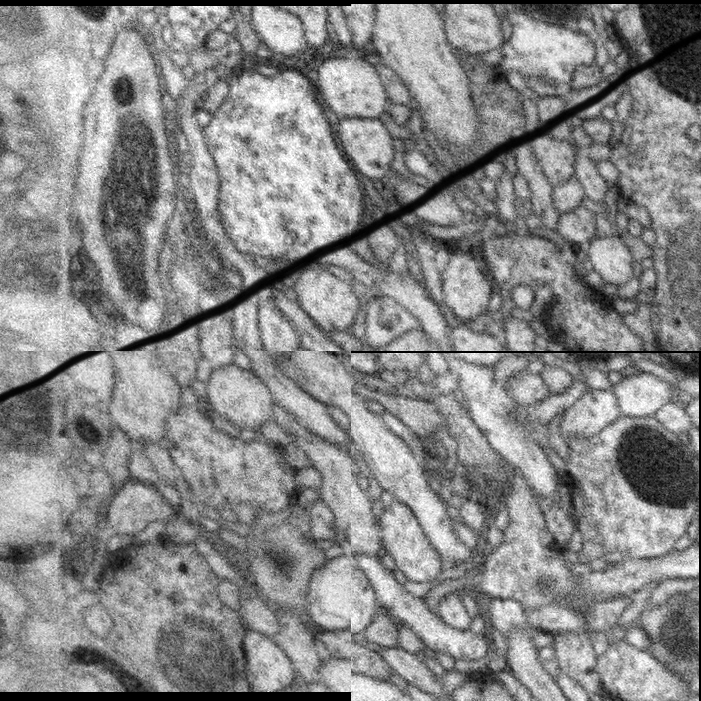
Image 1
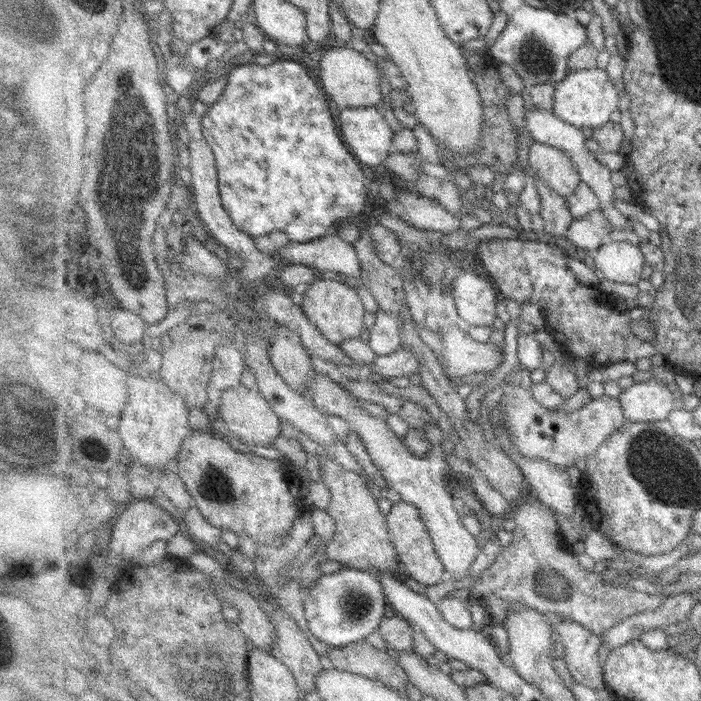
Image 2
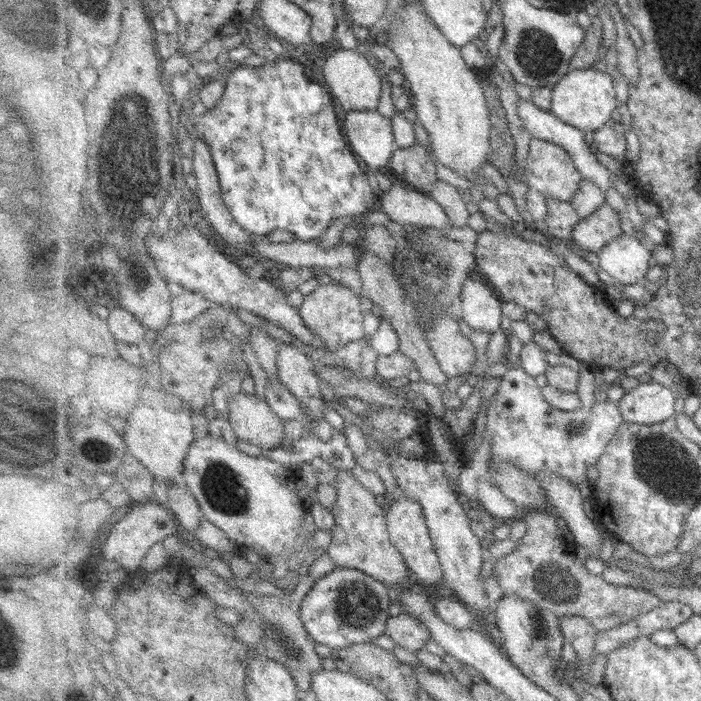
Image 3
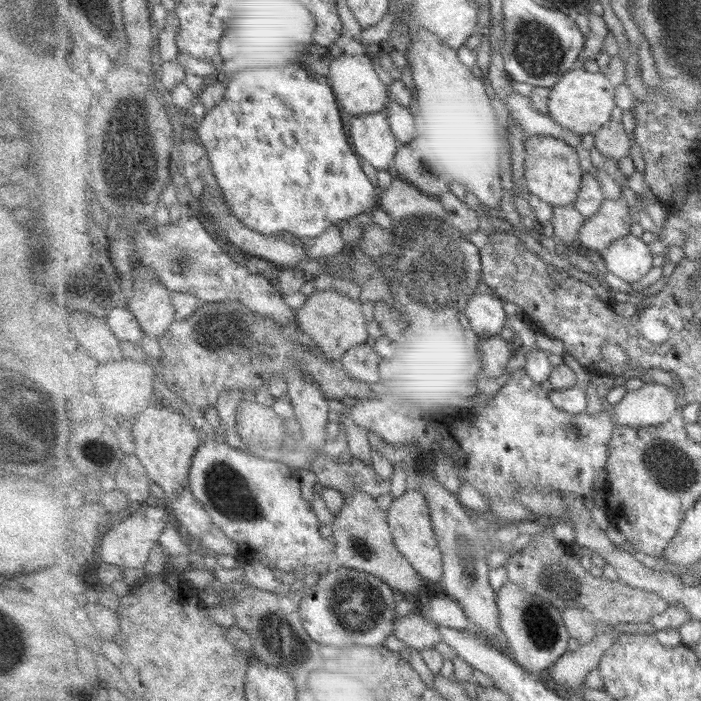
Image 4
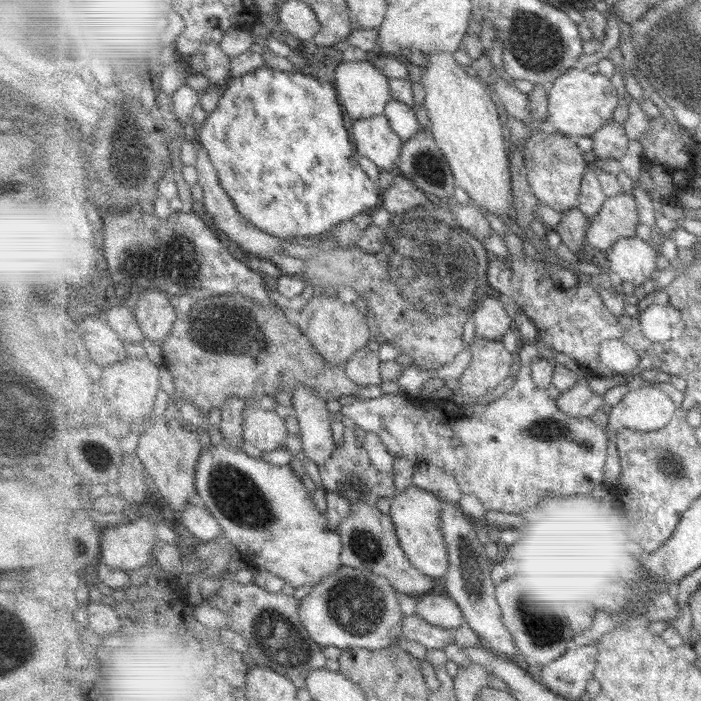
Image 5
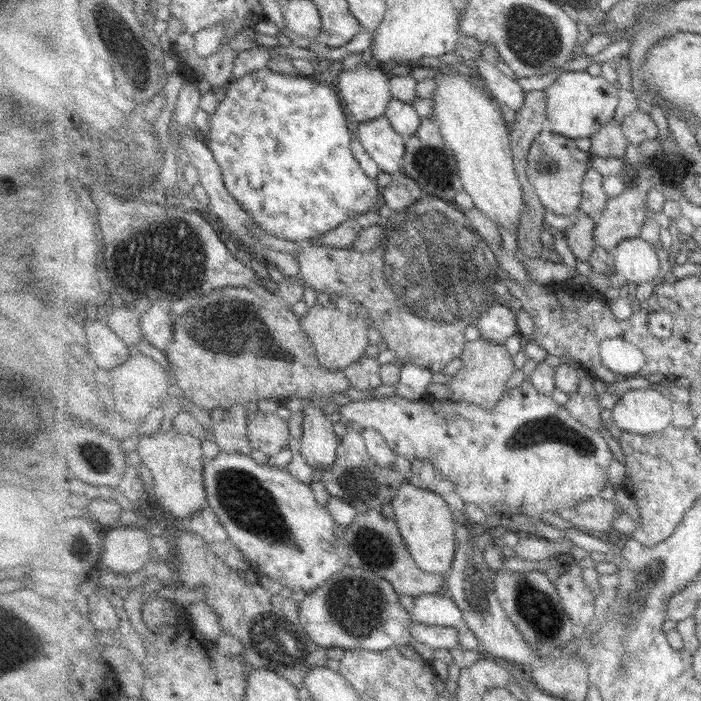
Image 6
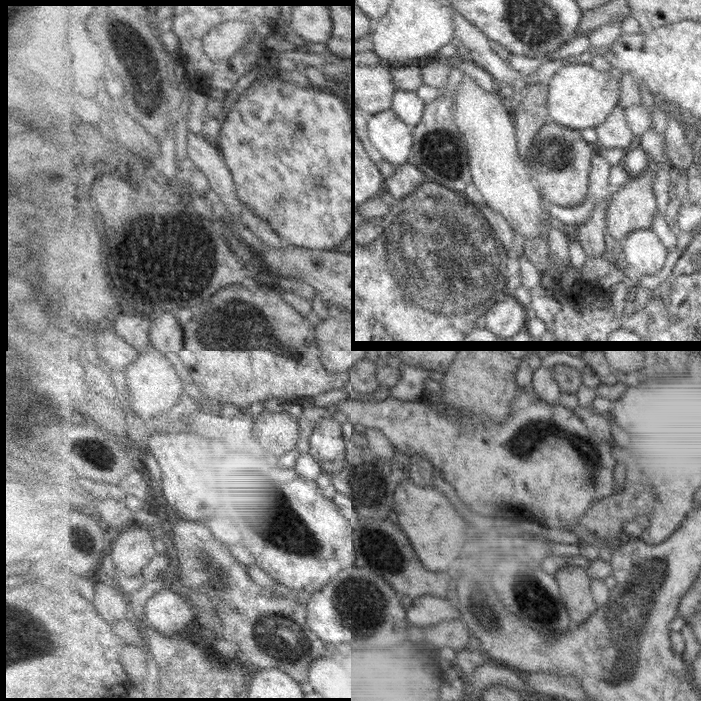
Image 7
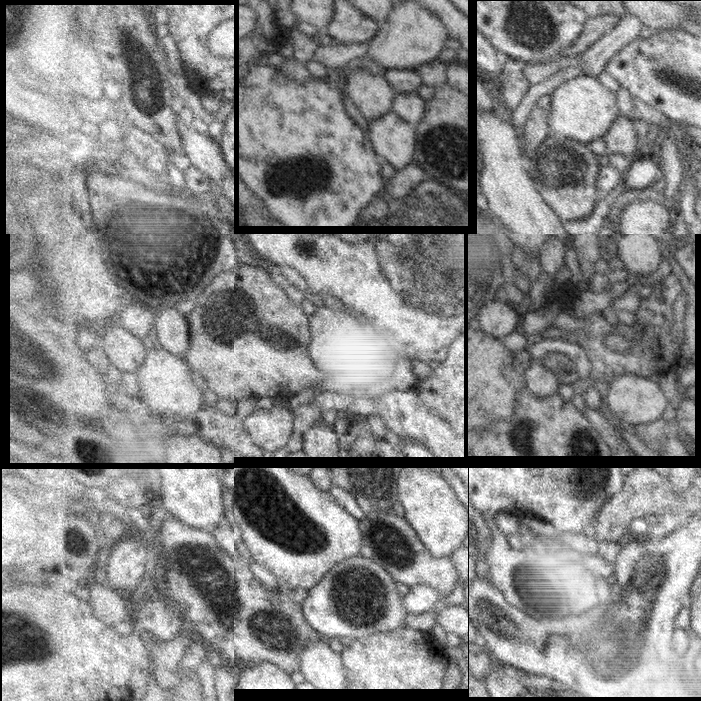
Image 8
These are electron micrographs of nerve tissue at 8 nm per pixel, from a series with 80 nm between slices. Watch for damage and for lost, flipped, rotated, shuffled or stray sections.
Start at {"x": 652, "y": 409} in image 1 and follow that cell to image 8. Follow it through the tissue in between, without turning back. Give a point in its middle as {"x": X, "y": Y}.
{"x": 635, "y": 401}

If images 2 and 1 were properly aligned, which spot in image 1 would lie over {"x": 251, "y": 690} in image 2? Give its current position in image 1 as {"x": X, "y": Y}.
{"x": 249, "y": 677}

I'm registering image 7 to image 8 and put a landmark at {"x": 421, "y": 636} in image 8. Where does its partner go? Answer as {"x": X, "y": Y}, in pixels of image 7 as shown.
{"x": 421, "y": 648}

